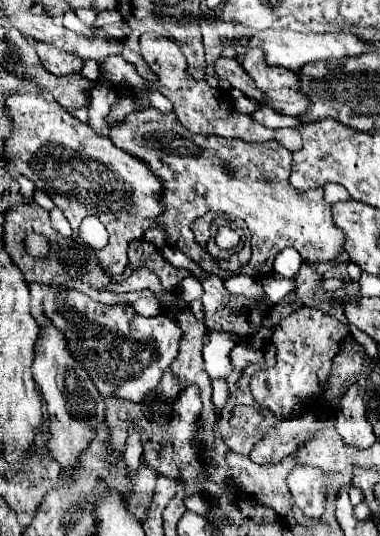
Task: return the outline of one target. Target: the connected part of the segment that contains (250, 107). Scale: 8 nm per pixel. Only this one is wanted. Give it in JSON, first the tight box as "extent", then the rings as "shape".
{"extent":[233,96,259,114],"shape":[[[243,96],[243,98],[239,98],[239,100],[235,100],[235,104],[233,104],[233,108],[237,110],[237,112],[243,112],[243,114],[253,114],[257,108],[259,108],[259,104],[255,102],[255,100],[251,100],[251,98],[247,98],[247,96]]]}

